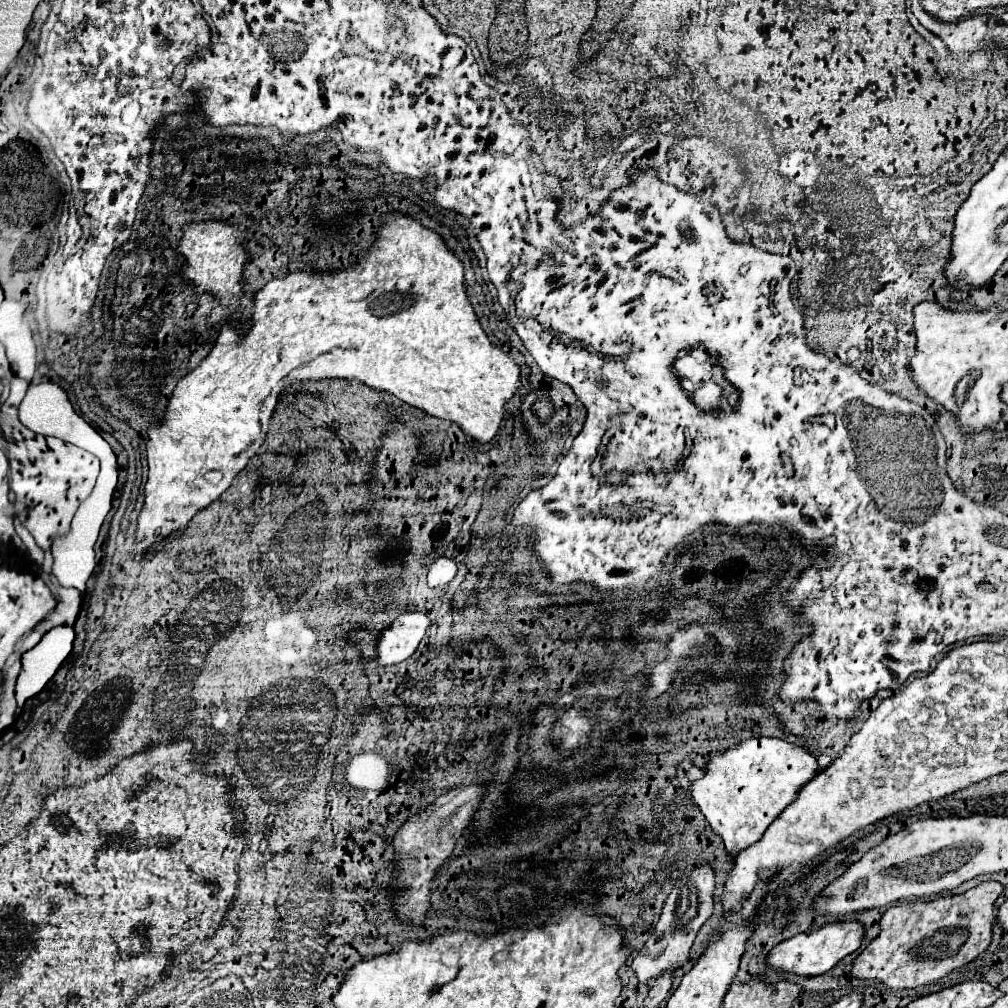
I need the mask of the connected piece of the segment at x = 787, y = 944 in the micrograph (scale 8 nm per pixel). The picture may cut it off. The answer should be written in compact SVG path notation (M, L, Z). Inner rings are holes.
M834 922L826 924L822 928L792 936L780 944L776 944L768 956L766 956L766 966L772 966L784 974L794 974L794 976L820 976L834 968L844 956L856 952L862 942L862 924L860 922Z

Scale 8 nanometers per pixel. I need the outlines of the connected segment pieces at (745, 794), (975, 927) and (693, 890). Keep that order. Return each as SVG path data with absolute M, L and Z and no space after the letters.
M750 738L750 740L742 740L740 744L728 748L722 754L710 756L704 766L704 776L692 782L690 794L696 806L700 808L700 812L706 816L712 830L718 836L722 836L726 850L732 856L736 856L740 850L744 850L746 846L762 838L766 826L796 798L798 790L808 780L812 780L816 772L820 772L818 760L810 752L806 752L802 746L790 744L782 738Z
M982 882L958 896L890 906L880 920L880 934L856 956L852 976L878 980L890 990L906 990L930 984L962 968L988 948L996 920L994 902L1000 894L1000 882Z
M698 866L684 878L674 882L670 896L664 902L656 928L652 930L646 944L634 956L630 968L636 972L638 982L650 984L654 978L658 978L658 974L680 968L688 960L688 952L696 938L696 932L712 916L712 912L714 912L714 872L710 866Z

